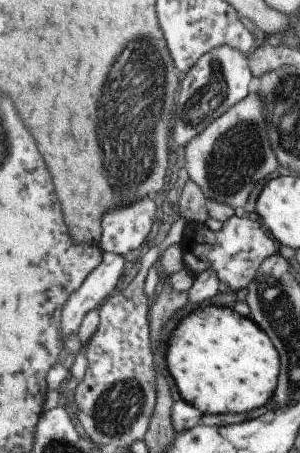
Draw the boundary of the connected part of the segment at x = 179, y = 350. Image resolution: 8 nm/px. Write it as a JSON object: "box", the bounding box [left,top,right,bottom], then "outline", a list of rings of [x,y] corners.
{"box":[165,305,281,415],"outline":[[[215,305],[203,308],[198,307],[181,320],[178,326],[171,332],[165,356],[168,372],[170,372],[170,376],[172,376],[176,386],[178,387],[181,399],[194,406],[194,408],[197,408],[202,415],[250,413],[266,409],[275,393],[281,365],[279,352],[276,350],[275,344],[251,318],[240,315],[238,312],[234,311],[233,308]]]}

